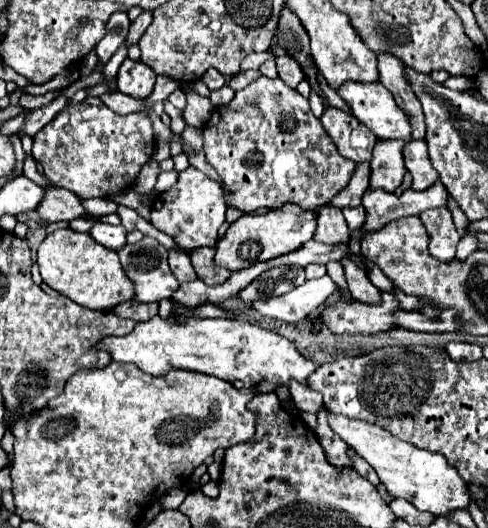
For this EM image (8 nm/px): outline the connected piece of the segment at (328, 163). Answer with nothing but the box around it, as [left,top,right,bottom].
[202,76,356,214]

